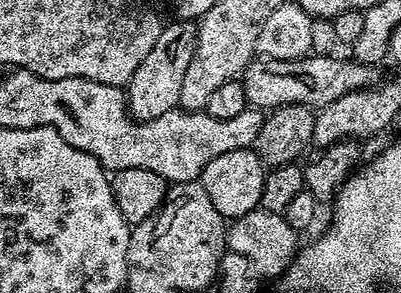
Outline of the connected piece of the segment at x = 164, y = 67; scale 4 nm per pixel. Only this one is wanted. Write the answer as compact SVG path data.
M175 21L161 30L158 41L154 41L154 49L146 53L142 65L134 69L134 77L126 85L128 111L133 119L140 122L154 121L162 117L162 113L170 113L180 107L182 97L182 80L186 77L186 68L190 65L190 57L194 57L196 48L197 24L192 21Z

